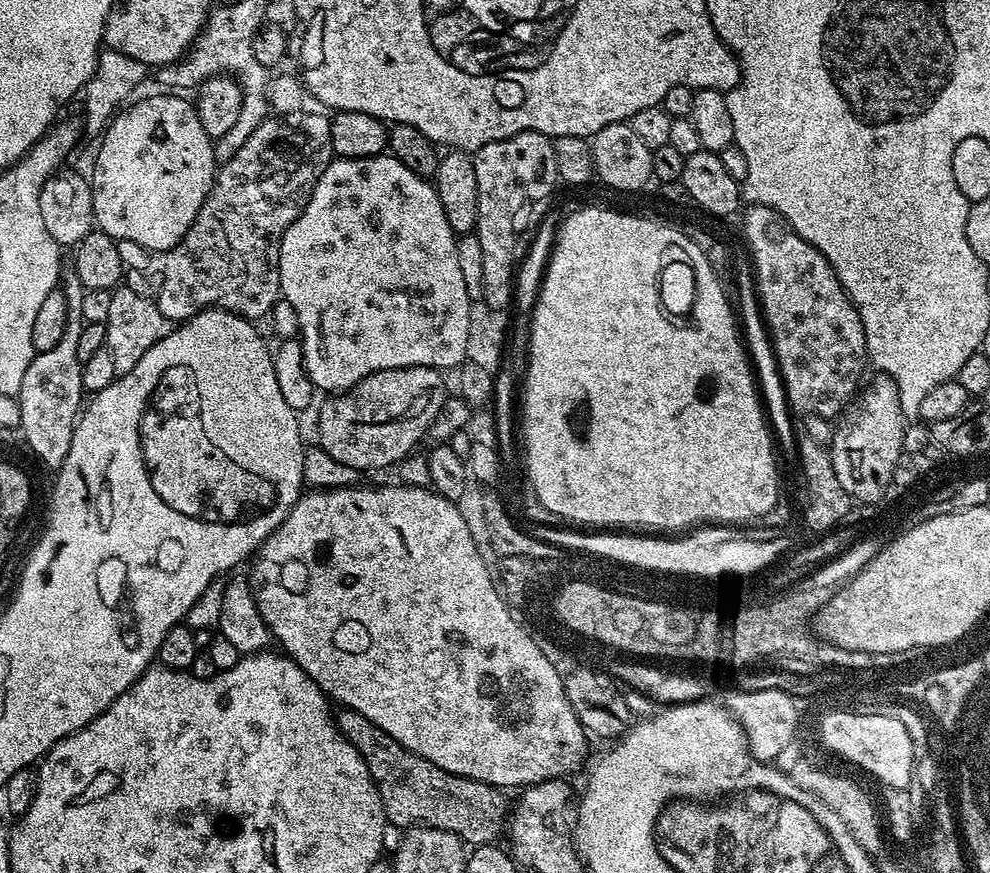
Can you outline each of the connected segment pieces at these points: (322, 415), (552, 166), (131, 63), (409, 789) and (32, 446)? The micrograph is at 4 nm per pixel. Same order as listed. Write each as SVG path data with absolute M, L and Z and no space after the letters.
M387 368L368 375L347 392L335 393L318 414L318 444L330 458L357 472L400 463L437 418L446 402L446 386L439 369Z
M537 132L514 134L505 140L490 142L472 156L474 175L478 177L478 218L474 235L482 242L483 302L494 309L507 309L512 300L512 287L516 284L516 271L520 272L528 248L544 213L550 208L547 203L558 185L554 146L552 140Z
M109 48L101 51L96 63L96 70L82 89L82 97L84 96L84 106L86 108L84 120L82 119L82 134L86 140L88 138L92 142L77 141L73 155L69 156L66 161L71 171L91 181L99 148L97 140L103 136L105 129L111 123L112 117L115 116L117 110L127 99L130 90L138 82L144 80L147 74L147 65L141 63L140 60Z
M346 708L337 711L334 719L341 734L350 742L350 746L354 746L354 750L358 750L362 762L366 762L366 770L370 770L372 780L376 783L376 789L382 798L384 814L389 825L427 826L446 830L457 836L459 840L463 840L468 846L493 843L497 839L495 836L499 832L501 835L505 831L510 800L504 797L507 795L501 789L496 788L493 784L483 784L465 776L450 774L438 766L434 766L434 762L426 762L426 758L406 750L401 744L394 742L394 738L390 738L390 734L386 734L386 730L378 730L378 726L374 726L374 722L370 722L370 718L362 718L362 714L358 714L354 710Z
M70 276L62 286L67 304L67 322L62 339L48 352L39 352L22 378L22 390L17 396L20 410L20 431L22 430L29 451L36 455L51 470L58 470L70 450L75 423L79 417L82 398L82 361L78 358L79 335L85 325L82 314L82 298L86 289L80 279Z

